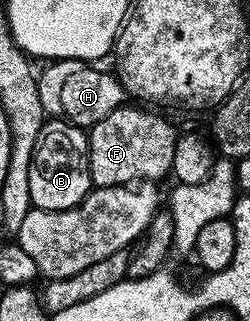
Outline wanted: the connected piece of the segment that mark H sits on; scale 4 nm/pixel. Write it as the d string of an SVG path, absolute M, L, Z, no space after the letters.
M60 58L48 65L43 71L40 70L37 86L40 102L50 116L62 115L74 125L89 129L106 118L112 110L122 106L125 92L120 80L112 72L101 71L94 64L77 58Z

